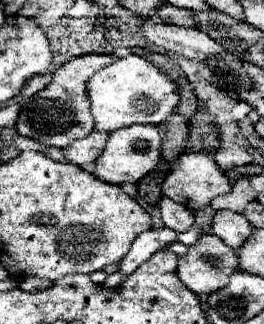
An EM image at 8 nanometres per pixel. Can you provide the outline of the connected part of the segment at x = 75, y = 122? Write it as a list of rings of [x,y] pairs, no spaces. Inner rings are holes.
[[[81,55],[59,67],[53,73],[53,81],[45,89],[35,93],[21,109],[17,121],[19,131],[25,131],[27,137],[51,147],[67,147],[75,139],[87,137],[95,129],[91,103],[87,99],[87,79],[91,79],[95,71],[111,65],[115,59],[115,55]]]

